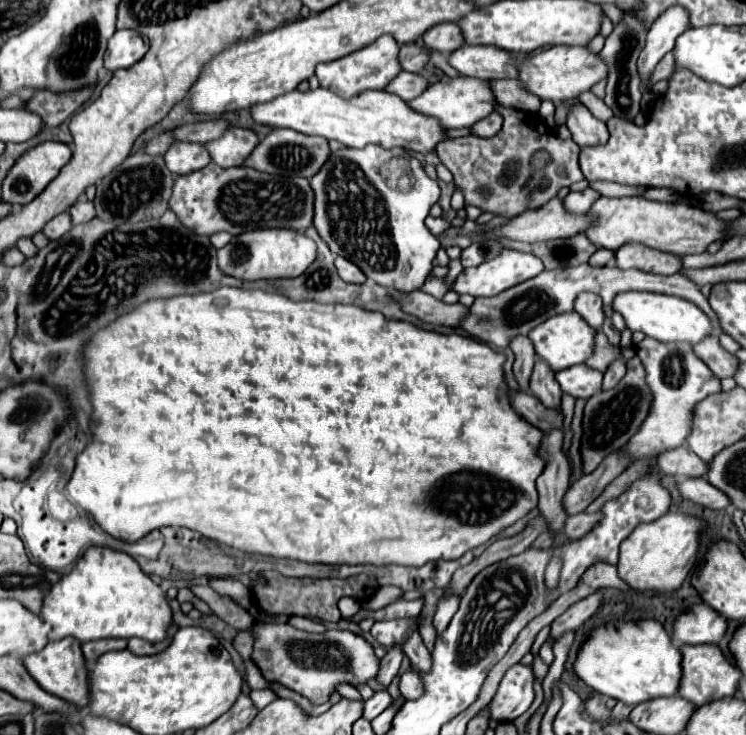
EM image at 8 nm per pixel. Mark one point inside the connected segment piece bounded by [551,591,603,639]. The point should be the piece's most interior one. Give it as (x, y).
(578, 613)

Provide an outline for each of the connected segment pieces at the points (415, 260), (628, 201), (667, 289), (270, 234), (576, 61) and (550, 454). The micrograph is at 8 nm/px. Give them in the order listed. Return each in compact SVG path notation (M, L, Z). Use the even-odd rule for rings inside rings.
M369 145L363 149L343 147L333 151L317 175L311 177L311 189L315 193L315 229L319 237L329 245L335 255L341 255L361 267L361 271L383 287L401 291L419 289L429 271L431 261L441 247L439 239L425 227L425 217L433 203L439 201L441 189L437 179L431 179L421 161L415 159L407 149L385 149L381 145ZM399 157L399 165L389 165L391 159Z
M599 197L591 205L587 215L591 217L591 223L585 229L585 237L595 247L605 247L611 251L617 251L625 243L641 243L651 249L659 249L681 257L701 253L709 247L709 243L725 239L723 237L725 221L717 219L709 211L685 203L659 203L641 197L617 197L617 199Z
M585 263L585 267L567 267L565 271L543 271L541 275L527 279L525 283L519 283L499 295L477 297L459 327L485 343L505 349L505 347L509 347L509 343L515 337L527 335L533 327L543 323L545 319L573 311L577 295L585 293L585 291L597 293L603 299L603 305L607 305L607 307L611 307L615 295L619 295L623 291L651 291L651 293L683 297L683 299L695 303L701 311L705 311L709 315L711 323L715 325L715 331L719 331L717 317L711 311L707 299L703 297L703 293L697 287L693 287L693 283L685 283L685 279L681 279L681 273L663 277L663 275L649 275L643 271L617 271L617 267L605 267L605 269L597 267L595 269L589 263Z
M255 229L233 237L225 247L217 251L219 267L227 275L239 279L279 279L279 277L299 277L317 257L317 243L309 239L303 231L295 229Z
M555 45L533 57L513 55L513 65L517 67L517 79L525 85L527 91L541 99L549 99L555 105L561 105L567 99L575 99L579 93L589 91L593 83L607 77L605 67L601 67L601 59L597 59L597 55L589 55L585 47Z
M549 429L541 441L539 457L545 461L543 473L537 477L539 491L539 511L549 521L549 529L561 533L565 523L565 513L561 509L561 499L569 487L569 461L563 453L563 431Z

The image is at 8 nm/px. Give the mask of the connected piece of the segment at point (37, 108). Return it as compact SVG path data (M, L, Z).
M91 89L77 91L77 95L53 95L51 91L37 91L31 99L27 99L25 111L39 115L45 127L57 127L69 115L73 115L89 97Z

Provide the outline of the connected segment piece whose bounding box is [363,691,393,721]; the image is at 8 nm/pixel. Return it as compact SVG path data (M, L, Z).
M377 691L369 701L365 701L365 709L363 709L363 717L365 719L375 719L379 713L383 713L389 705L391 705L391 695L387 691Z

